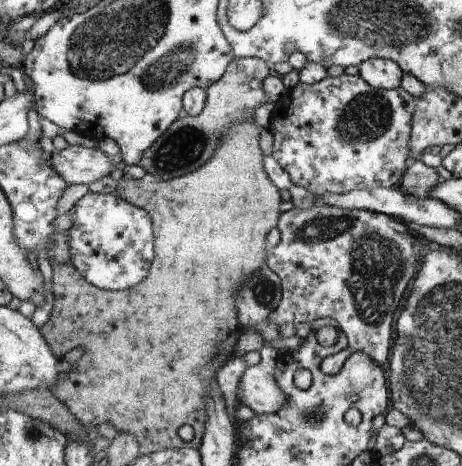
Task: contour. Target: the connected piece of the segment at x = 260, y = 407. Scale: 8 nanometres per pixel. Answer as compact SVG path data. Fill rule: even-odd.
M264 345L257 350L261 354L261 363L253 367L247 367L238 382L238 389L236 392L237 401L242 405L247 406L256 415L265 415L270 413L277 413L286 401L286 397L276 384L276 357L277 350L274 350L268 345Z

